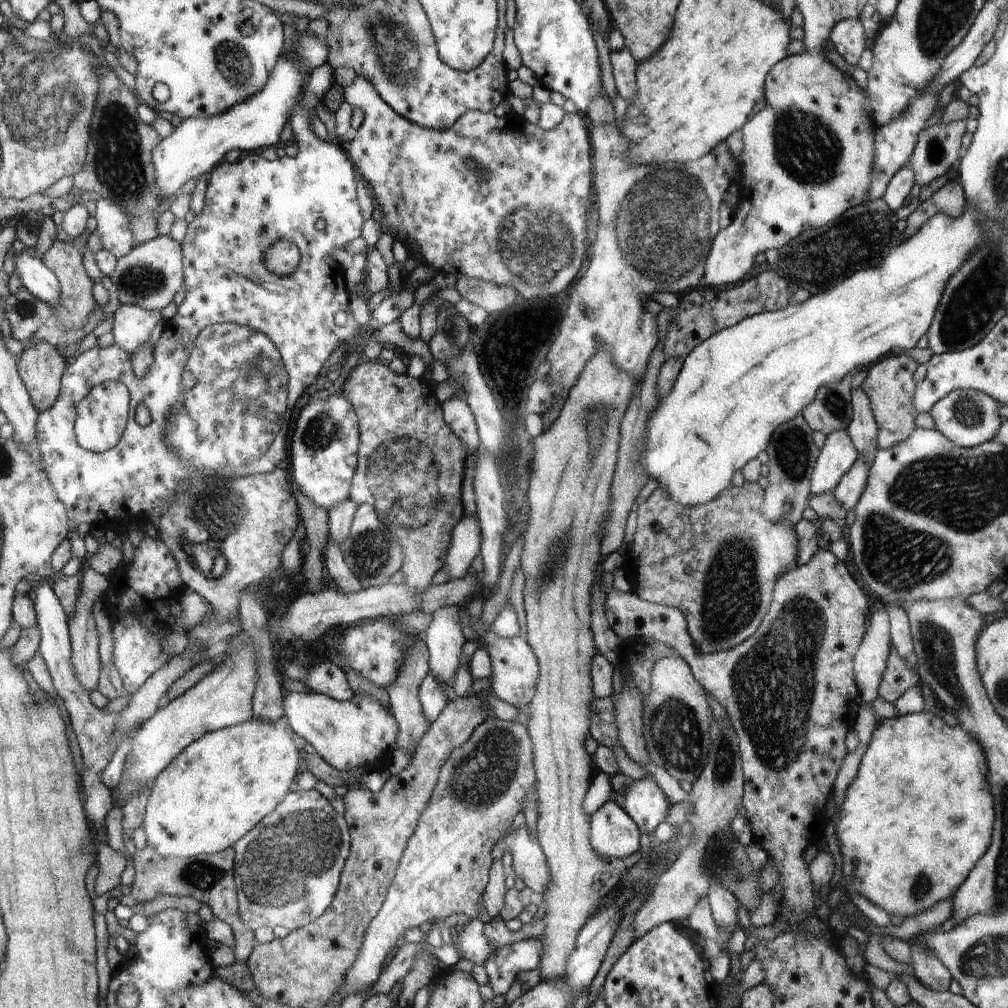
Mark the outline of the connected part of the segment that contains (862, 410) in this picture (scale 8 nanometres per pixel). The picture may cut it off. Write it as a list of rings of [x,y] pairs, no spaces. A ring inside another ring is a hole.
[[[860,387],[851,388],[851,405],[853,415],[846,428],[847,436],[854,443],[859,457],[872,460],[878,450],[876,448],[877,422],[871,409],[868,395]]]

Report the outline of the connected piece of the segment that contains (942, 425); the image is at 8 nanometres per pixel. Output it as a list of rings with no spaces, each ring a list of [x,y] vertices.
[[[954,389],[943,396],[929,412],[936,428],[955,445],[968,448],[996,438],[1003,423],[998,415],[1001,404],[989,394],[976,389]]]

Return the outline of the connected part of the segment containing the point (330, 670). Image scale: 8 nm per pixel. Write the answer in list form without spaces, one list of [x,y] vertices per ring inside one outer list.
[[[328,660],[314,669],[309,669],[306,684],[317,693],[329,696],[337,701],[349,701],[354,692],[346,674],[331,660]]]

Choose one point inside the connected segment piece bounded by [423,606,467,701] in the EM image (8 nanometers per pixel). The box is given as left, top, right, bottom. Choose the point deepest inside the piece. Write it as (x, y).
(444, 637)

